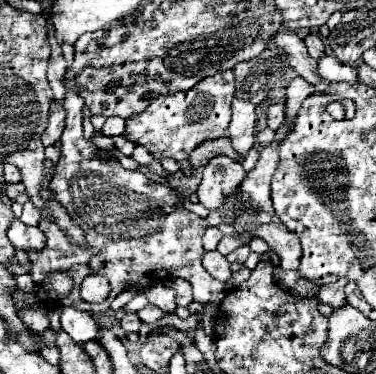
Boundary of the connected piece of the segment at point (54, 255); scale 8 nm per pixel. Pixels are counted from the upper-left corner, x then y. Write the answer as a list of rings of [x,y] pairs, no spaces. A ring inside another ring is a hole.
[[[41,214],[39,228],[47,236],[47,246],[41,252],[27,252],[31,270],[29,274],[37,272],[55,272],[55,270],[75,270],[75,268],[89,268],[89,260],[85,258],[85,246],[71,246],[61,228],[49,218],[49,214]]]

